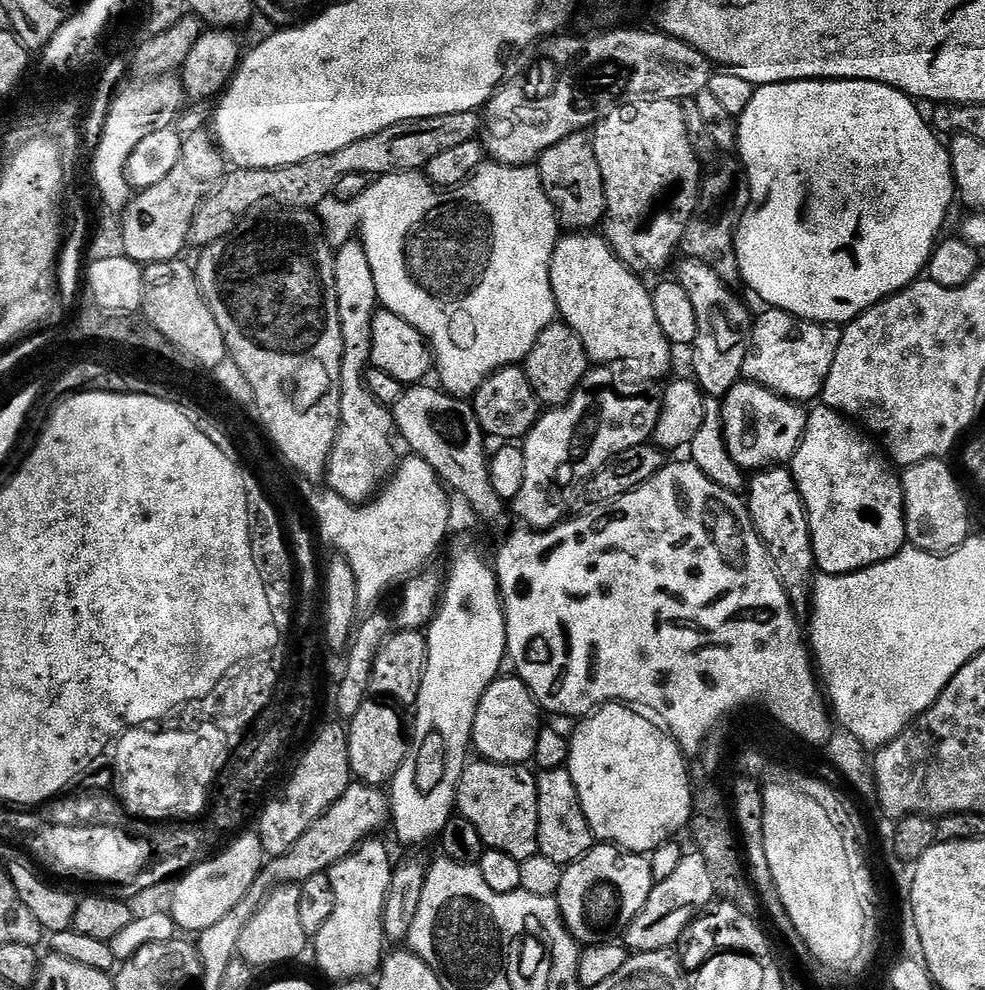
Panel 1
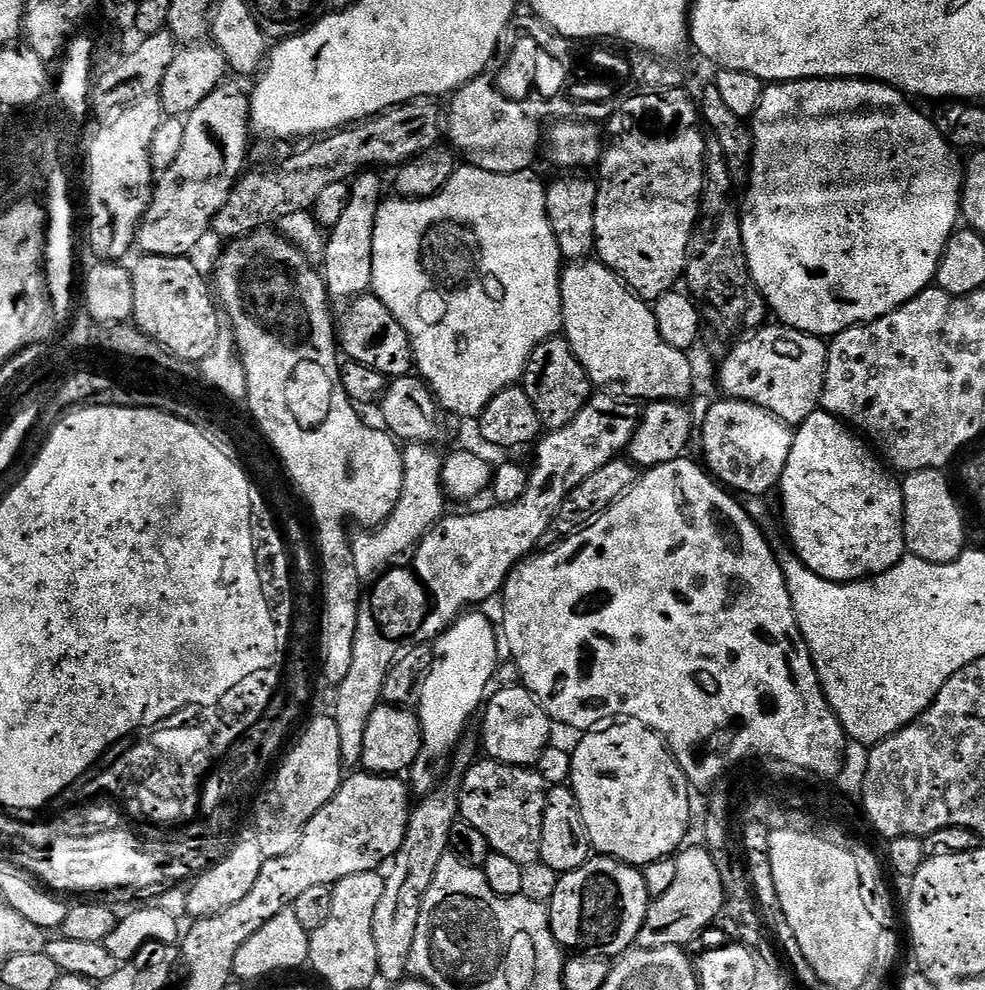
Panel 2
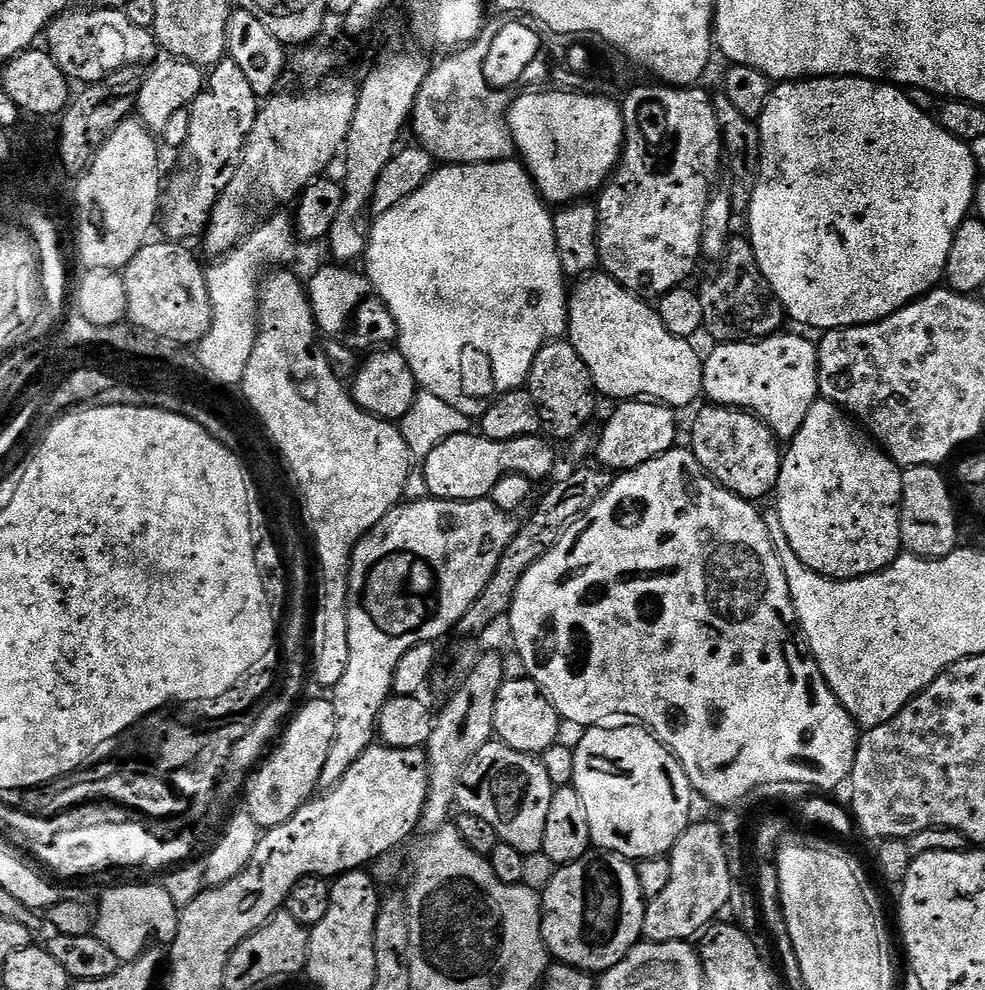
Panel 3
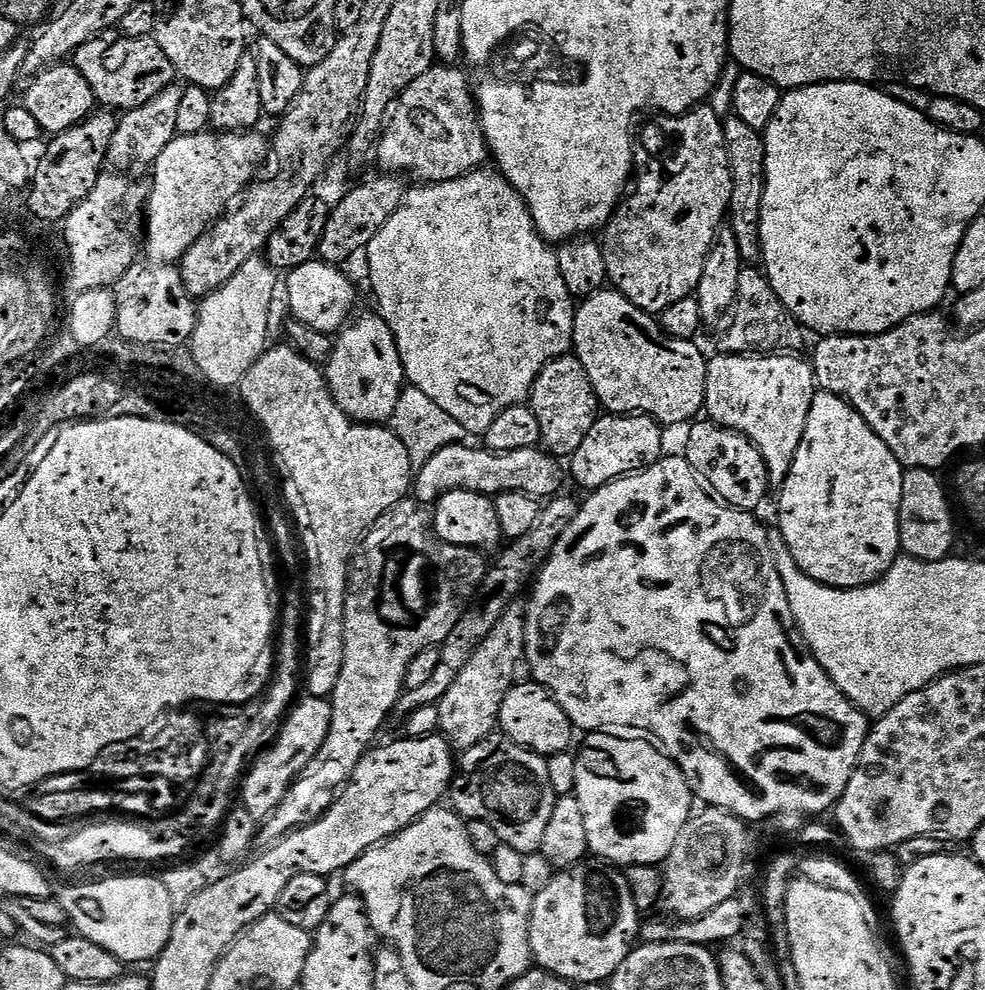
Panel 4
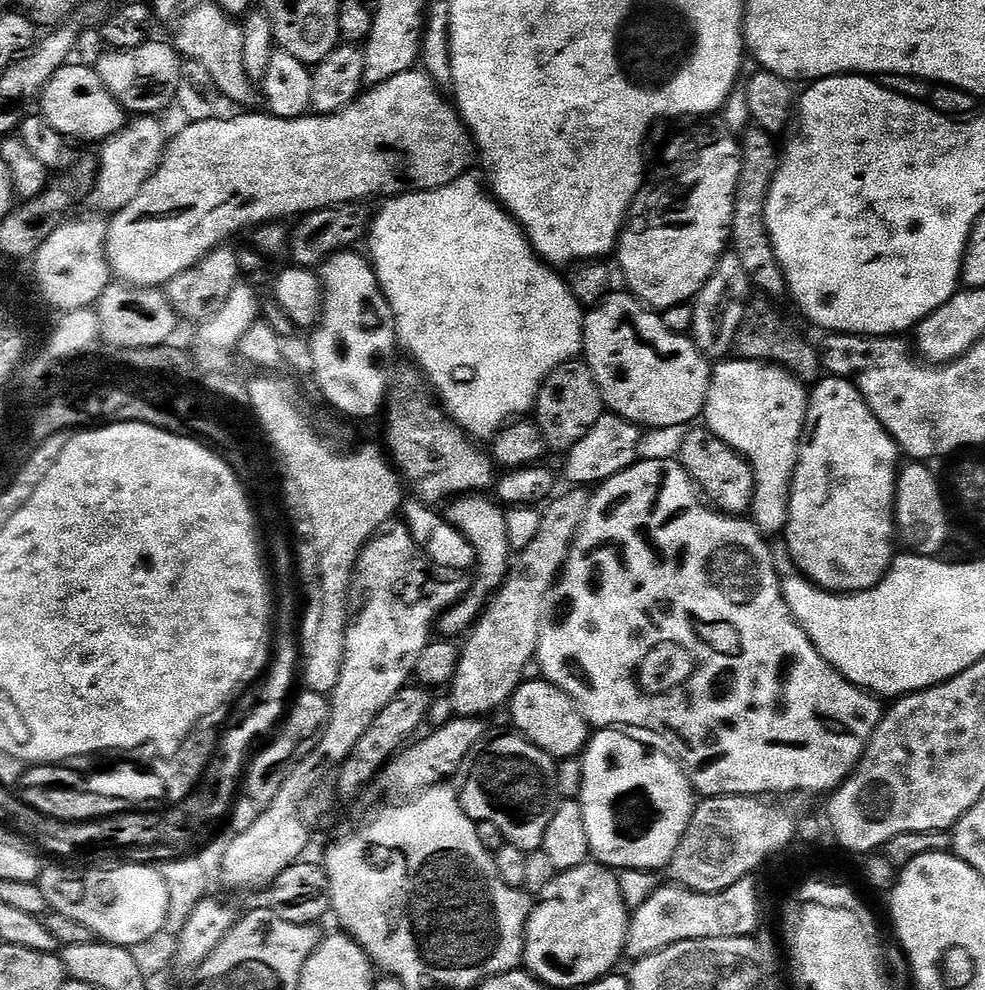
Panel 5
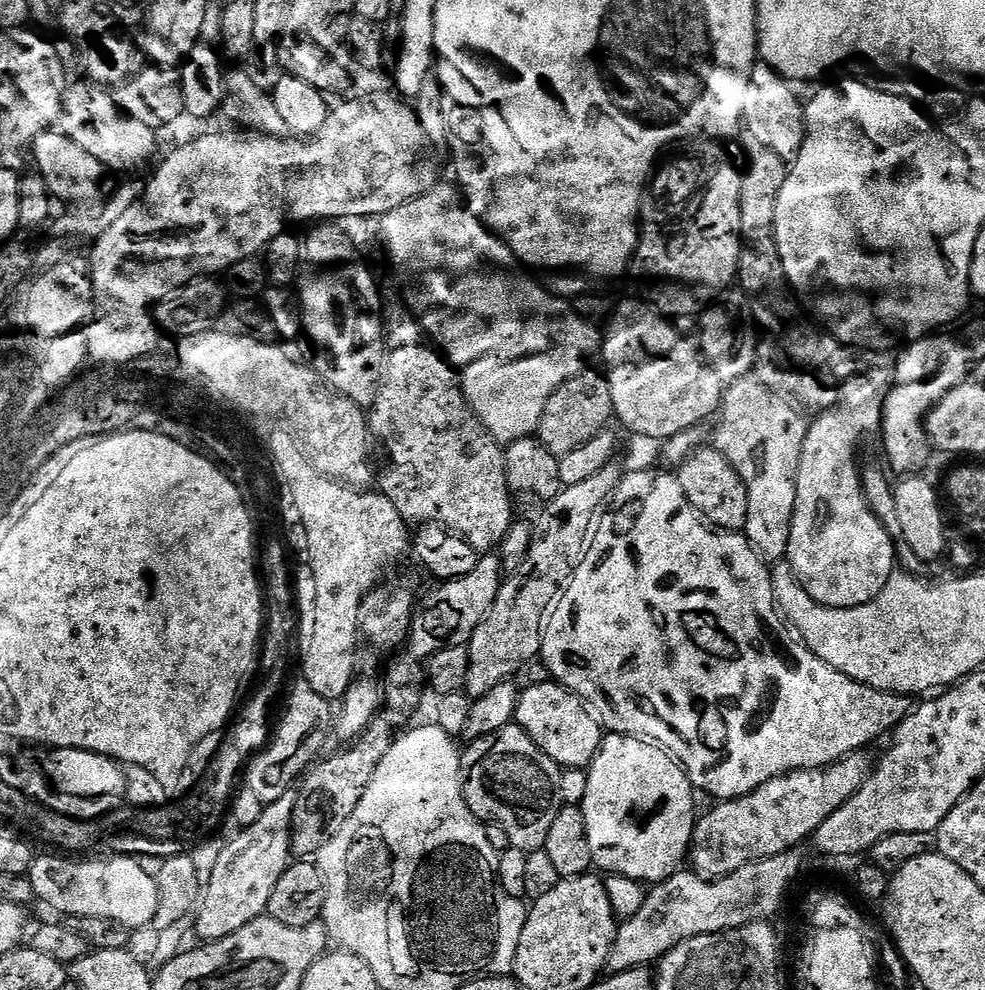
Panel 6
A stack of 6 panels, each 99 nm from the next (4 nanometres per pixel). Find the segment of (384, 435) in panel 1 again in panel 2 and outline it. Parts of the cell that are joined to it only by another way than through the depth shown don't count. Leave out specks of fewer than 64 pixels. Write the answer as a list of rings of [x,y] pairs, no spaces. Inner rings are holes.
[[[365,170],[351,181],[350,202],[342,218],[330,229],[322,255],[322,275],[333,305],[344,306],[365,295],[372,287],[372,255],[374,254],[374,226],[378,210],[386,199],[384,180],[379,171]]]

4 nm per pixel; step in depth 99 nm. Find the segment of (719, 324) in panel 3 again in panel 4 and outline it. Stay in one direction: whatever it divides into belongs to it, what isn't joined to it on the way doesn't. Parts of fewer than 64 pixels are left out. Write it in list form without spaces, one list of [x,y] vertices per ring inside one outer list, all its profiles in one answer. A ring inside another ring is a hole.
[[[744,266],[740,269],[740,277],[736,279],[736,299],[732,301],[732,309],[727,319],[719,325],[721,332],[719,351],[724,354],[752,354],[757,351],[756,344],[761,344],[768,354],[800,354],[803,353],[805,329],[786,310],[782,298],[774,294],[774,286],[770,286],[767,275],[759,267]]]

